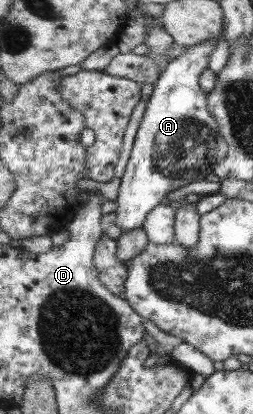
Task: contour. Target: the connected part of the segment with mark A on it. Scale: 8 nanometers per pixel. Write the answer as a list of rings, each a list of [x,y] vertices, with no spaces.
[[[210,39],[188,47],[179,57],[165,64],[153,84],[153,93],[147,99],[114,200],[116,216],[113,223],[121,233],[141,228],[148,213],[161,203],[167,193],[187,183],[205,180],[228,152],[217,131],[217,122],[213,121],[208,109],[206,94],[201,93],[199,84],[200,73],[208,67],[208,53],[215,44],[216,39]]]

